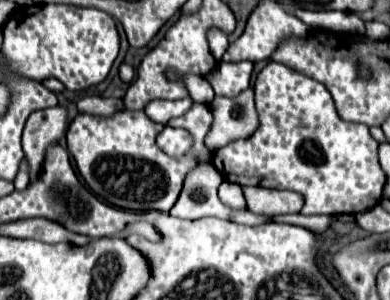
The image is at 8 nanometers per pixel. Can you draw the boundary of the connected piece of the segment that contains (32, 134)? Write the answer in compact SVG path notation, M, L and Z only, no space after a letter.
M61 106L37 110L29 116L23 130L23 152L31 166L31 180L41 172L45 150L53 142L59 142L67 128L67 110Z

